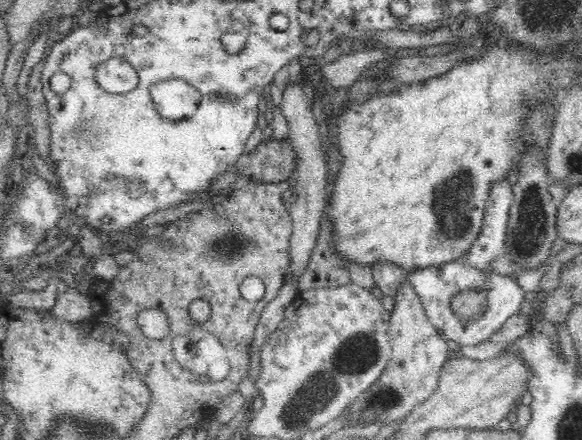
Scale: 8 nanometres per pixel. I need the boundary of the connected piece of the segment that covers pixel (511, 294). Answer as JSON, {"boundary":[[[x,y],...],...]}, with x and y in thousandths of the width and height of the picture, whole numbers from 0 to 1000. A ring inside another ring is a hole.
{"boundary":[[[794,591],[766,595],[753,609],[732,605],[732,611],[701,618],[699,632],[725,682],[739,736],[749,743],[749,752],[763,775],[777,773],[790,789],[821,786],[821,782],[838,777],[849,759],[859,755],[857,745],[873,727],[873,720],[892,709],[902,673],[897,655],[875,627],[847,618],[833,623],[821,607],[794,598]],[[811,659],[838,666],[838,686],[835,686],[835,707],[820,725],[808,730],[808,725],[787,720],[787,711],[778,707],[775,689],[782,670]]]}

